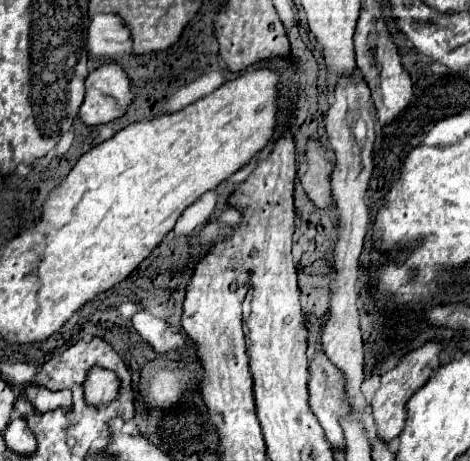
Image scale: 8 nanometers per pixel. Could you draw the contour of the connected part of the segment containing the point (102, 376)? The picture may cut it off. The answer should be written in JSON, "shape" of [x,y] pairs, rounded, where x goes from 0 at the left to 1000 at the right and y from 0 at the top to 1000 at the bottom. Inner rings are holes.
{"shape":[[[196,794],[179,824],[179,868],[187,881],[209,885],[247,868],[255,850],[255,820],[247,807],[217,794]]]}

